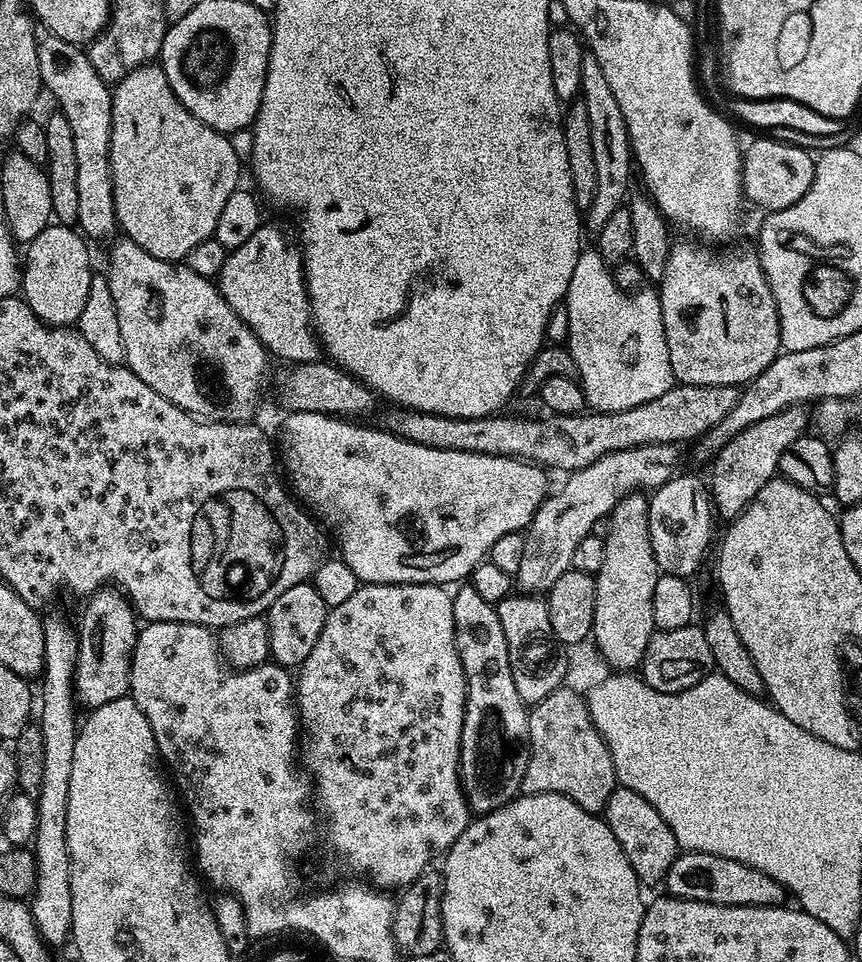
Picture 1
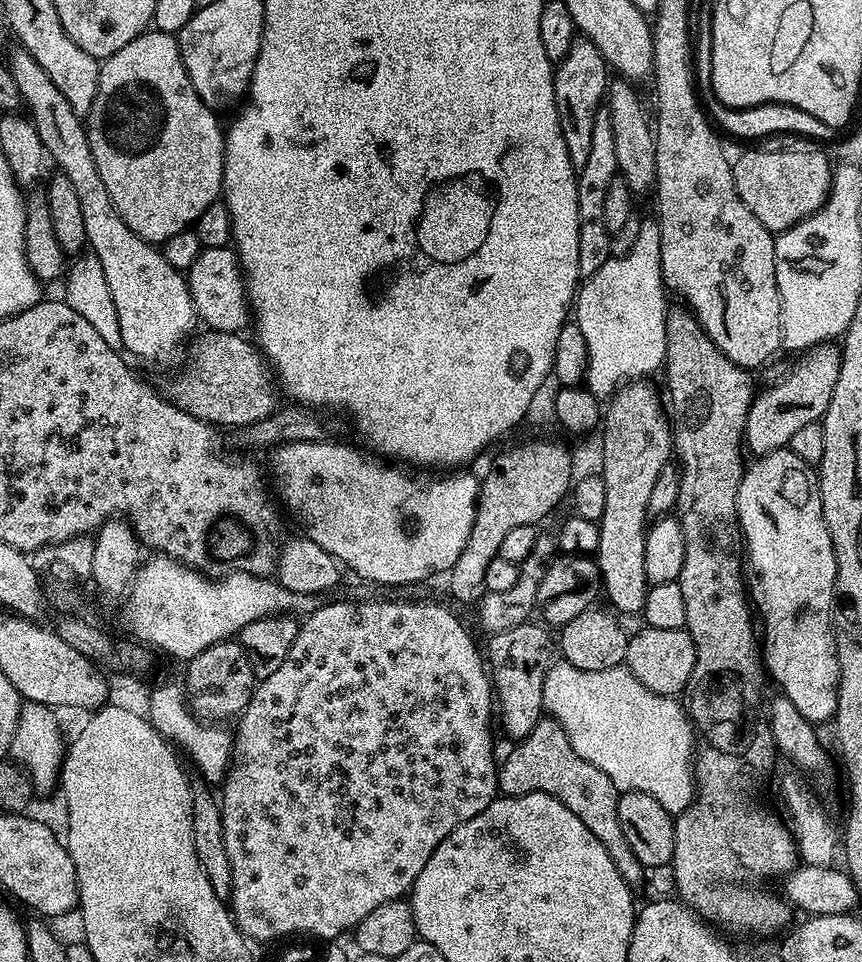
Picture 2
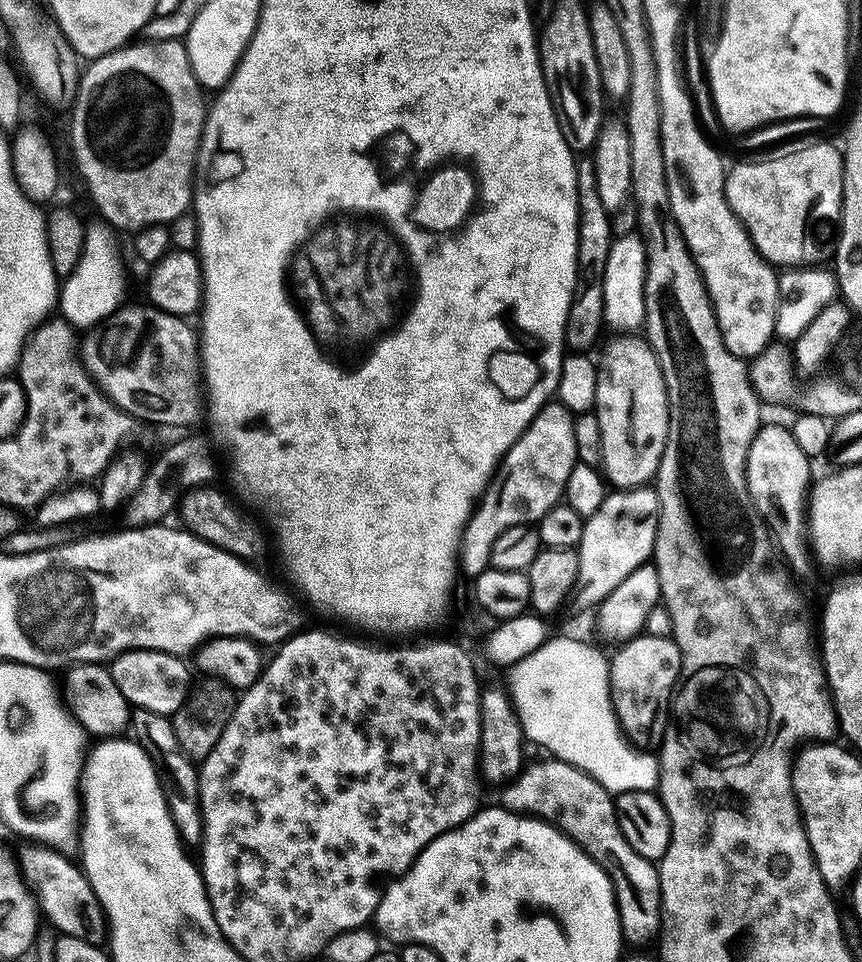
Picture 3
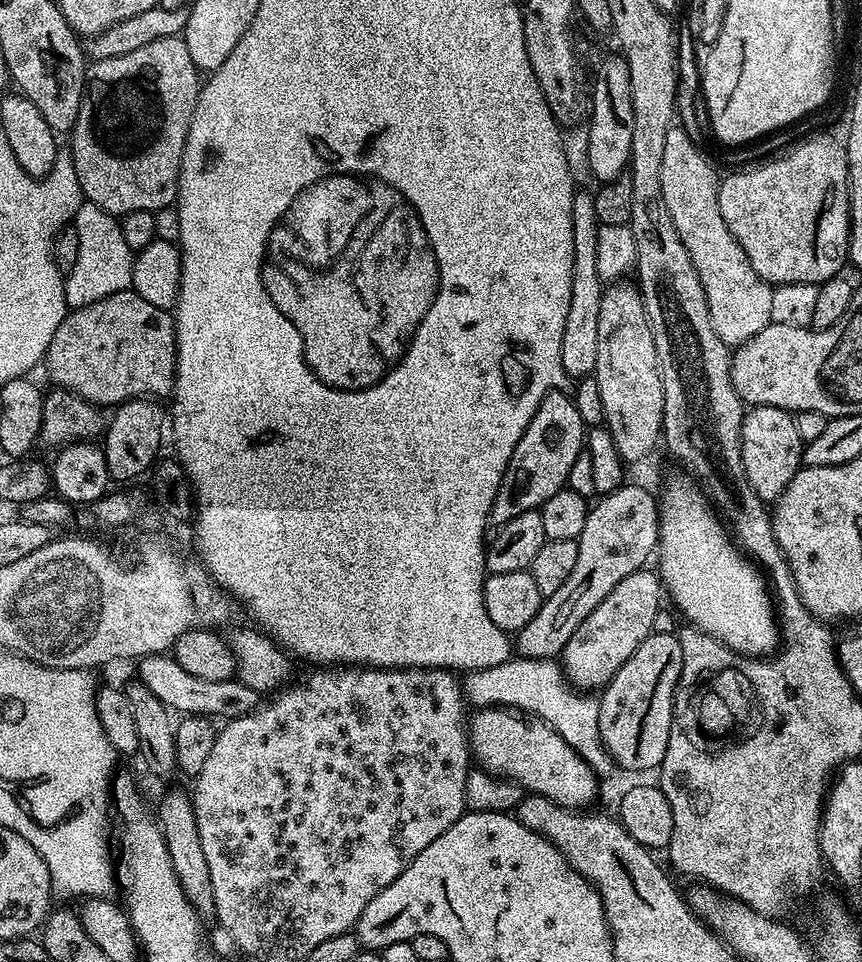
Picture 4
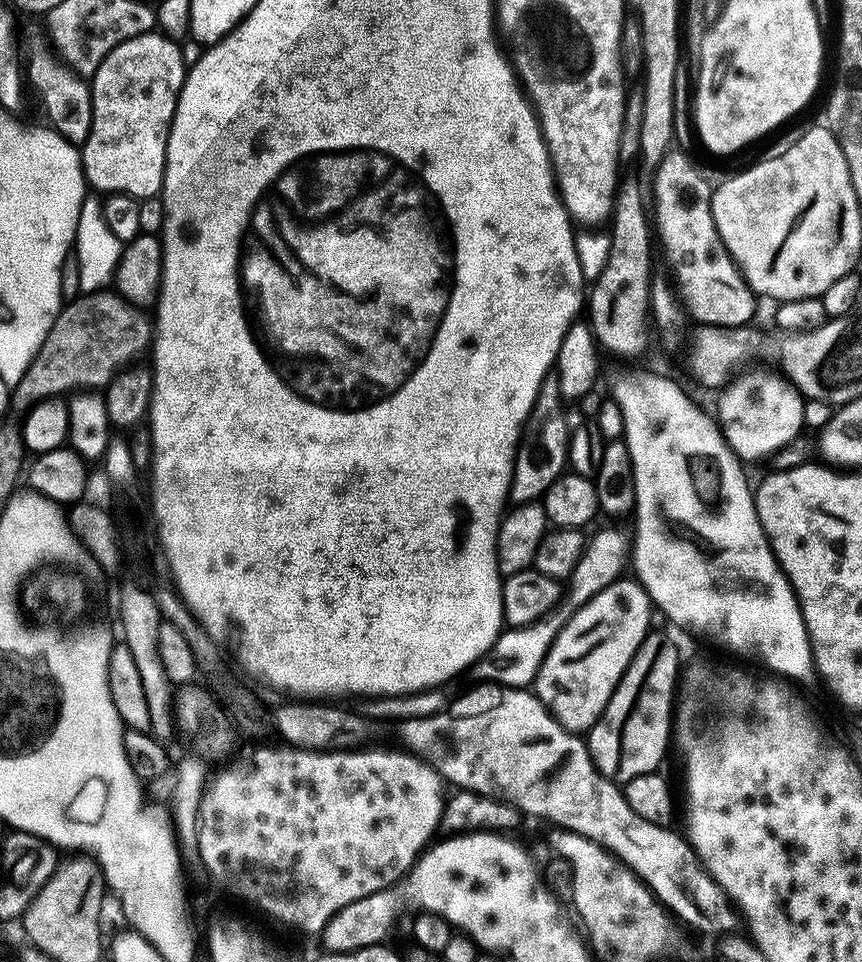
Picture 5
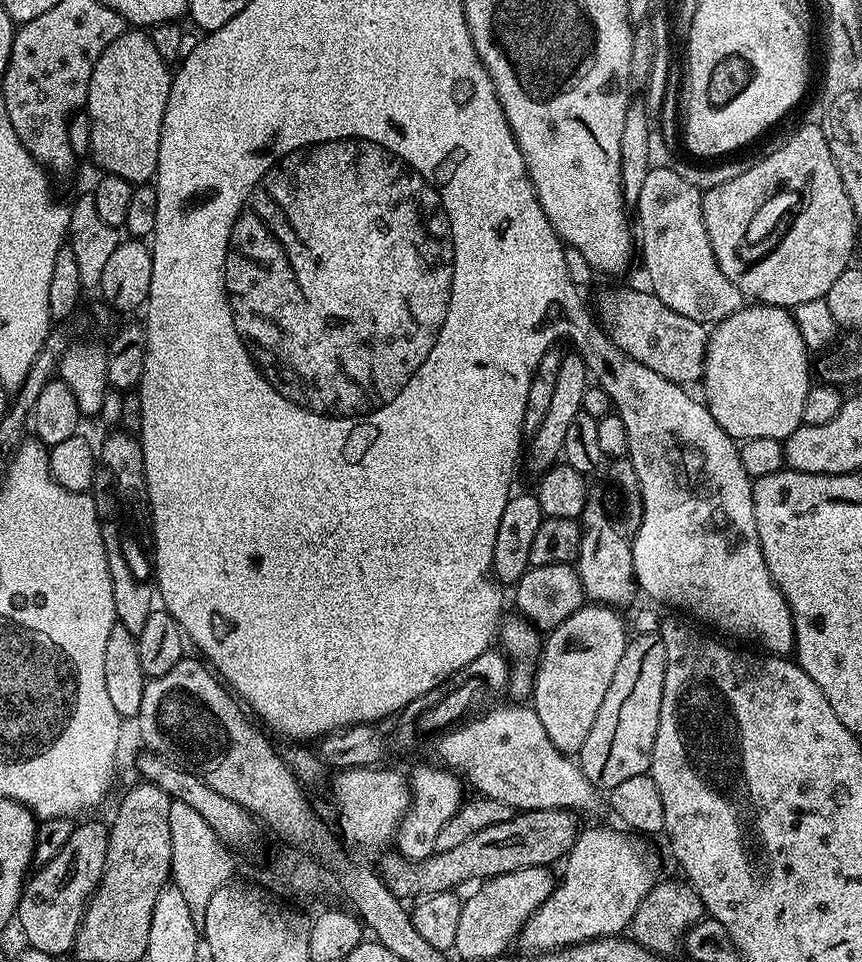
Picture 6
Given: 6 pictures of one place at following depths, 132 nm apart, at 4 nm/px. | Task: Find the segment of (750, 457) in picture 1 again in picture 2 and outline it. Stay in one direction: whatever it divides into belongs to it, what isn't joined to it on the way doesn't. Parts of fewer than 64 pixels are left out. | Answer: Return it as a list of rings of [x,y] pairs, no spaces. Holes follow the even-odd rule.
[[[836,342],[816,344],[799,357],[800,360],[773,388],[753,399],[746,426],[743,447],[753,457],[759,458],[779,448],[787,448],[801,426],[817,423],[830,406],[830,394],[834,394],[834,382],[838,382],[841,345]]]

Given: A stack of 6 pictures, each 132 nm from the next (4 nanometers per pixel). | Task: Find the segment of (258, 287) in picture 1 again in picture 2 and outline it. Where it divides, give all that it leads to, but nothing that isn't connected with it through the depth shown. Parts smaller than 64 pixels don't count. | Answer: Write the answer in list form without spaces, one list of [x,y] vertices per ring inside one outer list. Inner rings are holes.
[[[231,247],[204,248],[194,258],[194,266],[186,273],[190,298],[196,307],[196,315],[214,332],[243,333],[250,324],[250,309],[244,273],[240,271],[240,257]]]

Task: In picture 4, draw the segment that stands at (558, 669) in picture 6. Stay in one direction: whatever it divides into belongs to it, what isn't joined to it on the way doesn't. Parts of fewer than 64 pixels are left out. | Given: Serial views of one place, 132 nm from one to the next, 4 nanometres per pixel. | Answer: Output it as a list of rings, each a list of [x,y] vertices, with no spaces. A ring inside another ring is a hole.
[[[641,567],[636,572],[618,582],[610,591],[603,602],[574,630],[573,636],[567,642],[562,653],[562,667],[565,676],[577,689],[600,690],[604,685],[609,684],[618,674],[618,670],[638,650],[638,646],[644,639],[653,633],[652,623],[657,611],[662,608],[660,592],[662,596],[662,581],[655,571],[647,572],[647,567]]]

